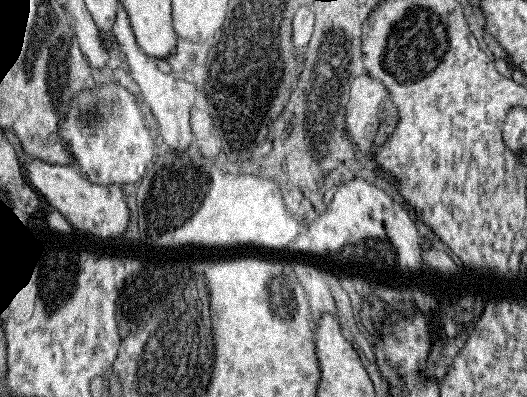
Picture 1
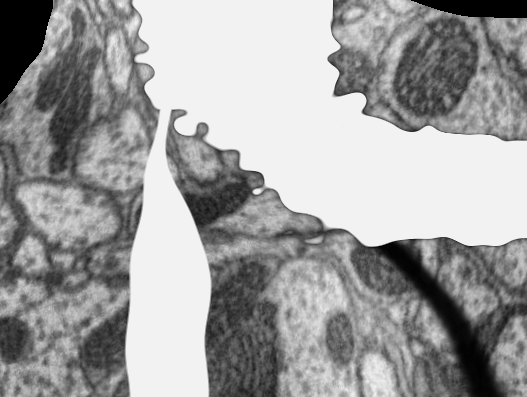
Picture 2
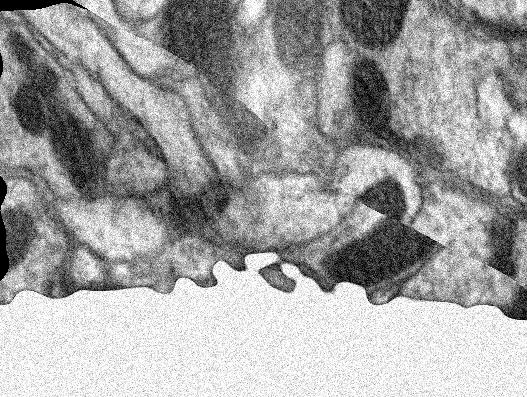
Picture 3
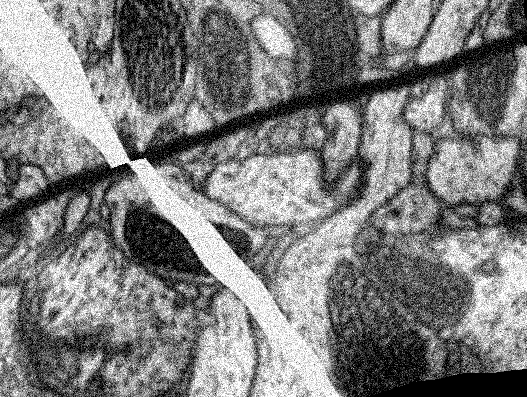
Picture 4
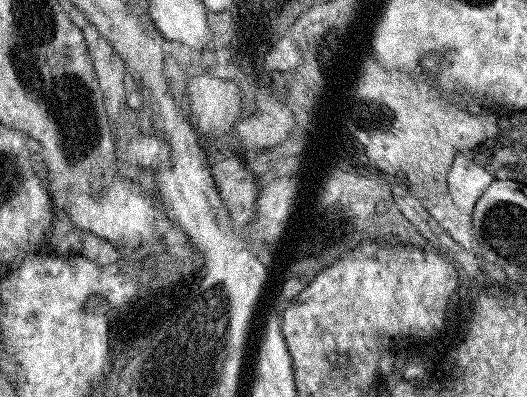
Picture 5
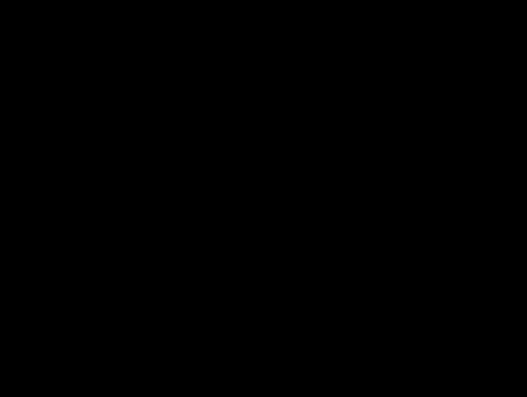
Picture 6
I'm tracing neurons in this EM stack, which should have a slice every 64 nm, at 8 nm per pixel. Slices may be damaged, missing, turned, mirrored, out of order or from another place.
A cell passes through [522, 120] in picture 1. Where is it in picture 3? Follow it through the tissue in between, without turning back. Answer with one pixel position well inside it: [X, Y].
[495, 107]

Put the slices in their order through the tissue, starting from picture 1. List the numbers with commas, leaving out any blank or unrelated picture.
1, 2, 3, 4, 5

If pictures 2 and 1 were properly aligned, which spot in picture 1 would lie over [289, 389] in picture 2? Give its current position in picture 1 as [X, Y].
[236, 357]

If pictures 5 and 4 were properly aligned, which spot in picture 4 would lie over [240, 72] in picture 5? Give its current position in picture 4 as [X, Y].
[343, 74]

